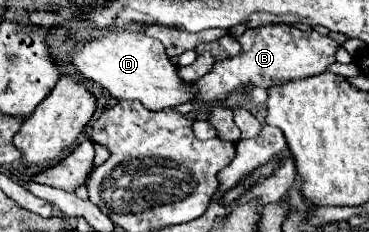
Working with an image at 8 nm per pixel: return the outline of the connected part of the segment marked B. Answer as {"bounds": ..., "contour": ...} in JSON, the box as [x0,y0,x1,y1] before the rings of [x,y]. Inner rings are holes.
{"bounds":[192,24,338,108],"contour":[[[266,24],[262,28],[250,28],[242,36],[238,36],[238,42],[242,42],[244,54],[234,56],[230,60],[214,62],[212,70],[192,84],[196,92],[192,102],[220,100],[222,106],[228,106],[228,108],[234,108],[234,106],[248,108],[250,96],[244,92],[246,88],[250,86],[272,88],[278,84],[318,76],[326,72],[326,68],[332,62],[336,62],[334,52],[338,48],[338,42],[334,42],[330,36],[322,36],[314,30],[300,30],[288,24]]]}

